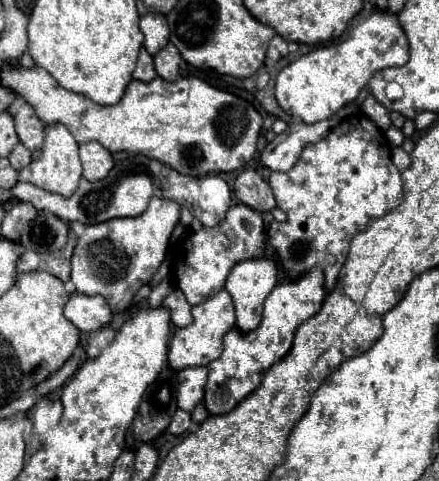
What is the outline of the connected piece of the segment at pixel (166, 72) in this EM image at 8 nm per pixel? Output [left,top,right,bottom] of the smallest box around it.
[154,45,180,83]

